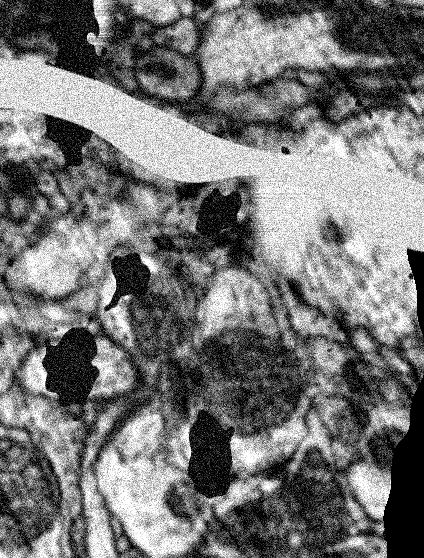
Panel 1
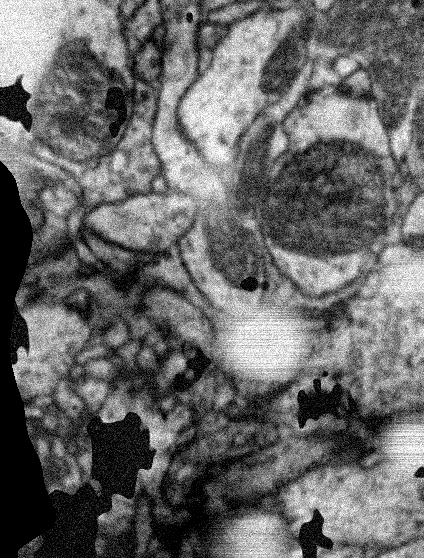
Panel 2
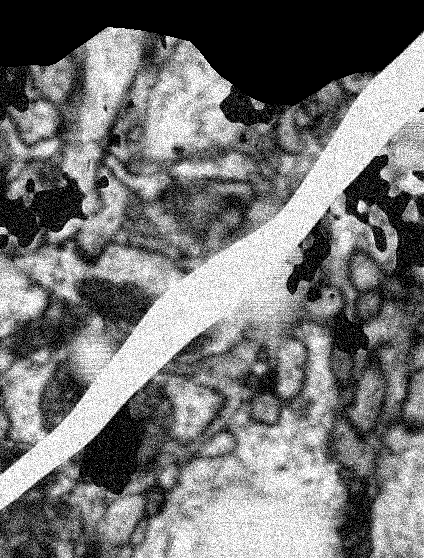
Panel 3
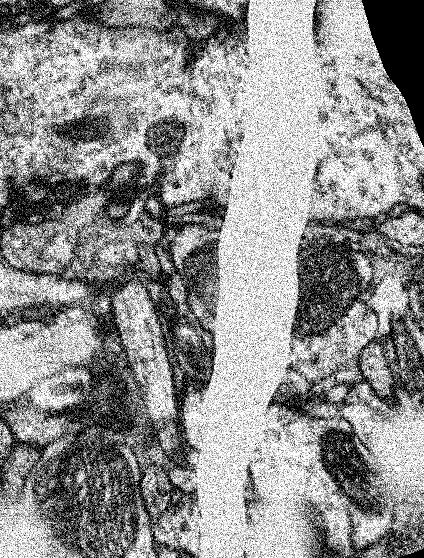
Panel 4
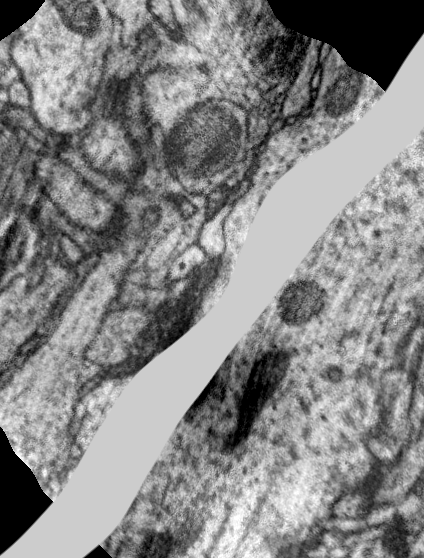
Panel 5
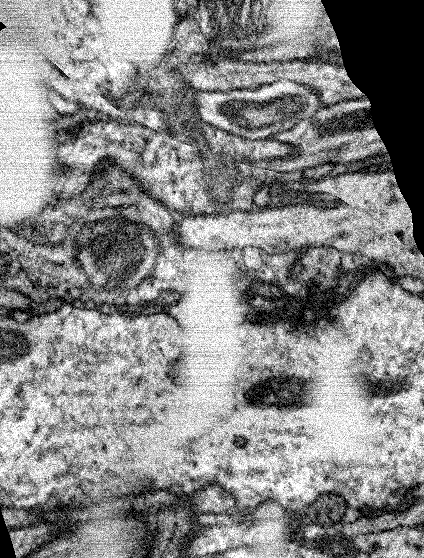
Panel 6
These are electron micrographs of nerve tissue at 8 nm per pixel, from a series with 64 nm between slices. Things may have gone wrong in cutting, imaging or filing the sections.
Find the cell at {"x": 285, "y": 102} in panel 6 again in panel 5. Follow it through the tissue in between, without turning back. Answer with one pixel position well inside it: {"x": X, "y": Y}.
{"x": 14, "y": 244}

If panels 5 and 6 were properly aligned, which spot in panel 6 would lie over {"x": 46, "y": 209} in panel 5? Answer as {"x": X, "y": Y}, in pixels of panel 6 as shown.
{"x": 207, "y": 122}

